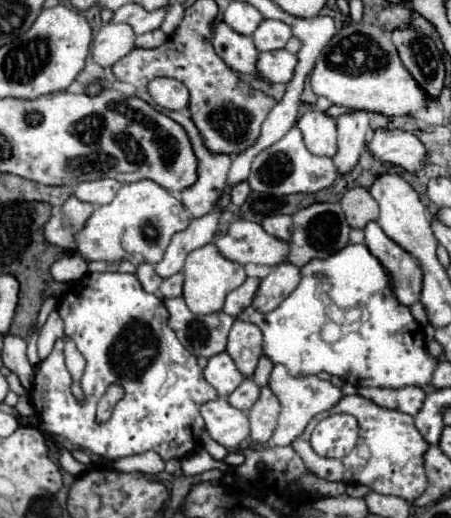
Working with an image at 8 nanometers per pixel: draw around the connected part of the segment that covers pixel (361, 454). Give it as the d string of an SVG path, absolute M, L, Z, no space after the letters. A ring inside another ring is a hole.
M357 394L355 396L343 396L331 410L315 416L309 422L309 426L305 428L305 432L293 440L293 448L303 458L307 468L311 472L315 472L315 476L329 480L329 482L341 480L347 484L367 484L373 492L399 496L407 502L413 502L415 498L419 498L423 494L423 490L427 488L427 478L425 478L425 470L423 470L423 454L425 454L427 446L429 444L423 440L423 436L417 432L417 428L413 424L413 416L397 412L397 410L379 408L373 402L369 402ZM339 412L353 414L357 418L357 422L359 422L357 446L347 456L337 458L337 460L317 456L309 444L311 430L325 416L339 414Z

